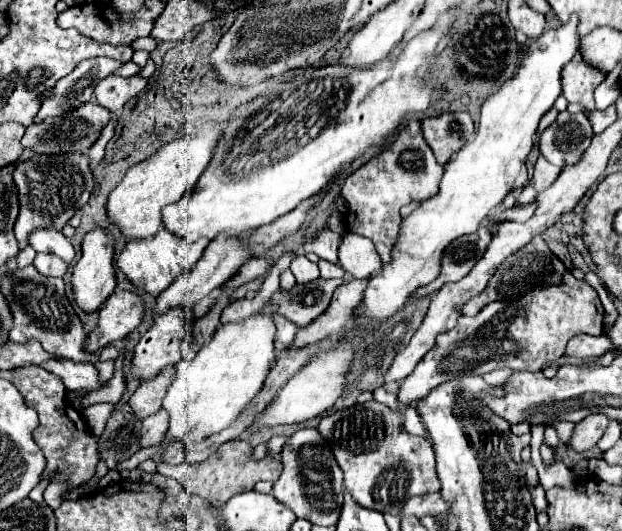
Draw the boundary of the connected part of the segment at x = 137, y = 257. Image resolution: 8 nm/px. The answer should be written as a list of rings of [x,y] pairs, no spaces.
[[[159,229],[149,239],[129,241],[127,247],[123,249],[123,253],[117,259],[117,269],[125,275],[125,279],[135,289],[141,289],[141,291],[157,297],[177,277],[185,275],[187,271],[191,271],[197,265],[197,261],[201,259],[201,255],[203,255],[203,251],[205,251],[207,245],[209,245],[209,239],[205,241],[205,237],[201,237],[195,243],[189,243],[189,241],[183,241],[183,239],[175,237],[173,233],[167,233],[165,229]]]

